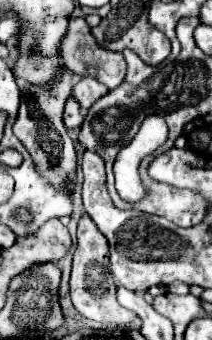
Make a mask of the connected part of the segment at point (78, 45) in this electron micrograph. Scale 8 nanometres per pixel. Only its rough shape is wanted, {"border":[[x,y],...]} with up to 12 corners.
{"border":[[70,18],[62,66],[110,90],[124,82],[121,52],[100,47],[84,18]]}

